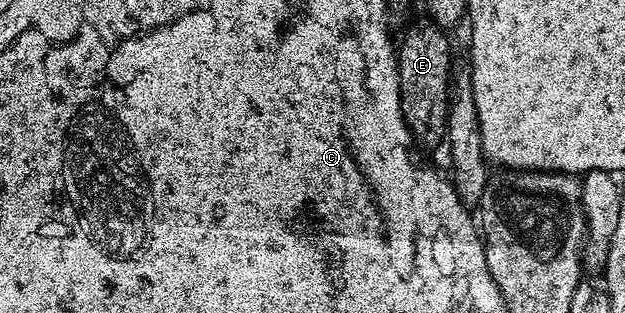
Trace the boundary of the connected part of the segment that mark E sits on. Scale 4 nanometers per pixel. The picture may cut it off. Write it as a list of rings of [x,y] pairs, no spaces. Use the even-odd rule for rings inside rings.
[[[433,22],[417,24],[405,34],[405,41],[400,41],[397,48],[397,69],[399,70],[399,84],[401,86],[401,109],[405,125],[409,127],[412,139],[427,147],[433,148],[437,143],[444,141],[447,136],[447,121],[451,105],[451,73],[453,56],[449,53],[449,40],[445,37],[446,29]]]

